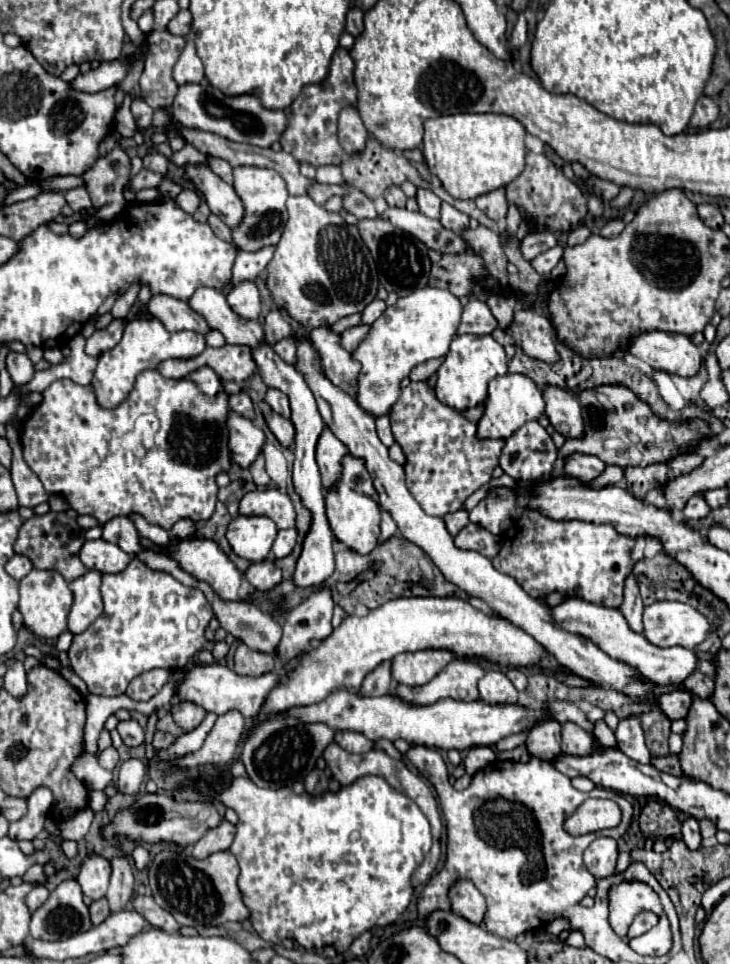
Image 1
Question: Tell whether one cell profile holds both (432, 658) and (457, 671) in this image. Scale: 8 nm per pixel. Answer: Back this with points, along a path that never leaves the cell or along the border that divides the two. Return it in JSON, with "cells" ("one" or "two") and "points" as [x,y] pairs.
{"cells":"two","points":[[395,684],[408,686],[427,684],[437,673],[446,668],[455,657]]}

